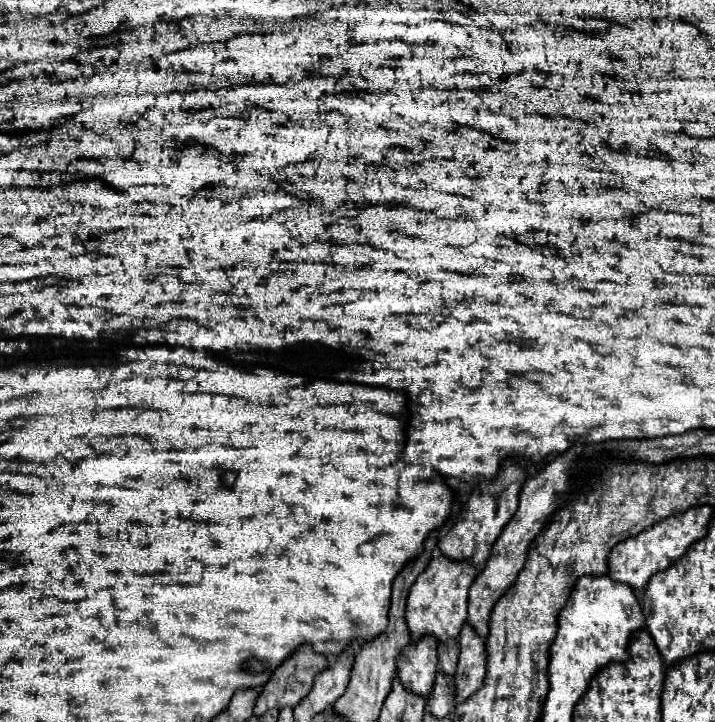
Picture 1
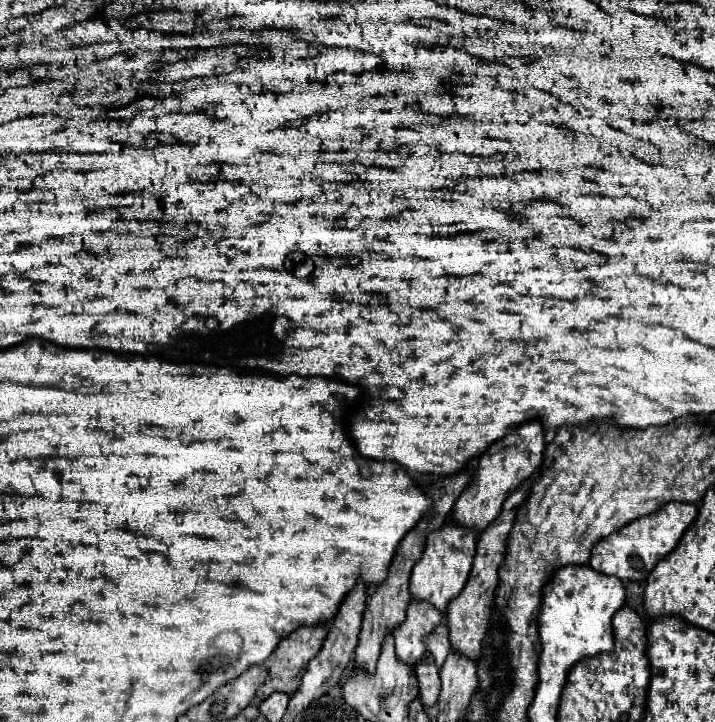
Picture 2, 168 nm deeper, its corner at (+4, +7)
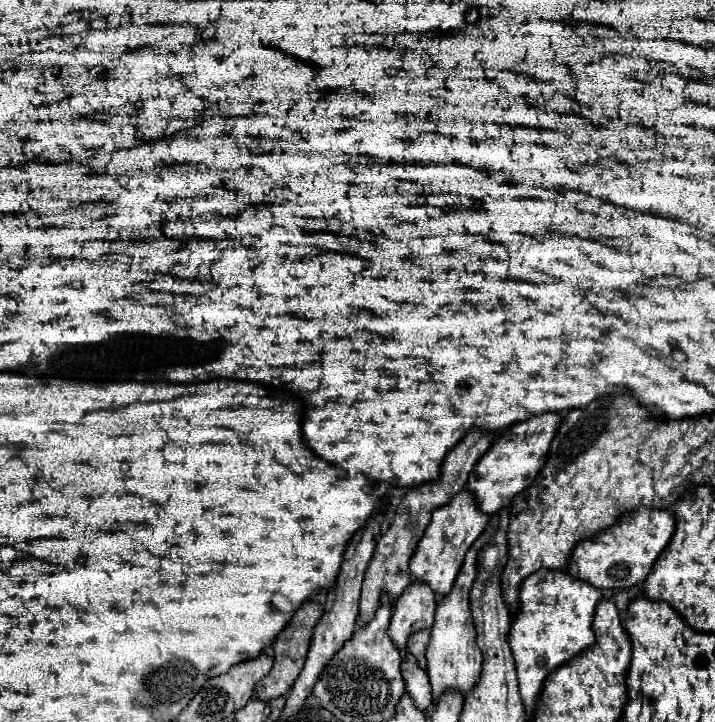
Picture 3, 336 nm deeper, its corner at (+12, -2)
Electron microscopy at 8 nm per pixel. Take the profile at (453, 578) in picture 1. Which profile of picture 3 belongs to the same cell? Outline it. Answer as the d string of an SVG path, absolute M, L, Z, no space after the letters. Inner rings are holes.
M464 490L456 496L456 500L452 500L452 504L438 508L436 514L432 514L432 522L428 524L424 538L418 542L416 552L412 556L412 562L410 562L412 580L428 584L438 596L446 596L454 586L464 554L474 544L478 534L484 532L486 524L488 524L488 518L484 518L484 514L476 510L476 502L472 502L472 498L464 494Z

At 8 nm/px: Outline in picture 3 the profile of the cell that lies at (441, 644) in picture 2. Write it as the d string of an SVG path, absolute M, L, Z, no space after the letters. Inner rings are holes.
M420 630L412 638L408 638L408 652L412 652L418 660L418 666L426 670L426 648L430 642L430 630Z

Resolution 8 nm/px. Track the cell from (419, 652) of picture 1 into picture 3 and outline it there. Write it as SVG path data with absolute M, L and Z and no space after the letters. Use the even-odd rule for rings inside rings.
M408 586L404 594L394 602L388 636L396 644L398 650L406 650L408 638L424 628L432 628L436 610L436 596L428 586Z

